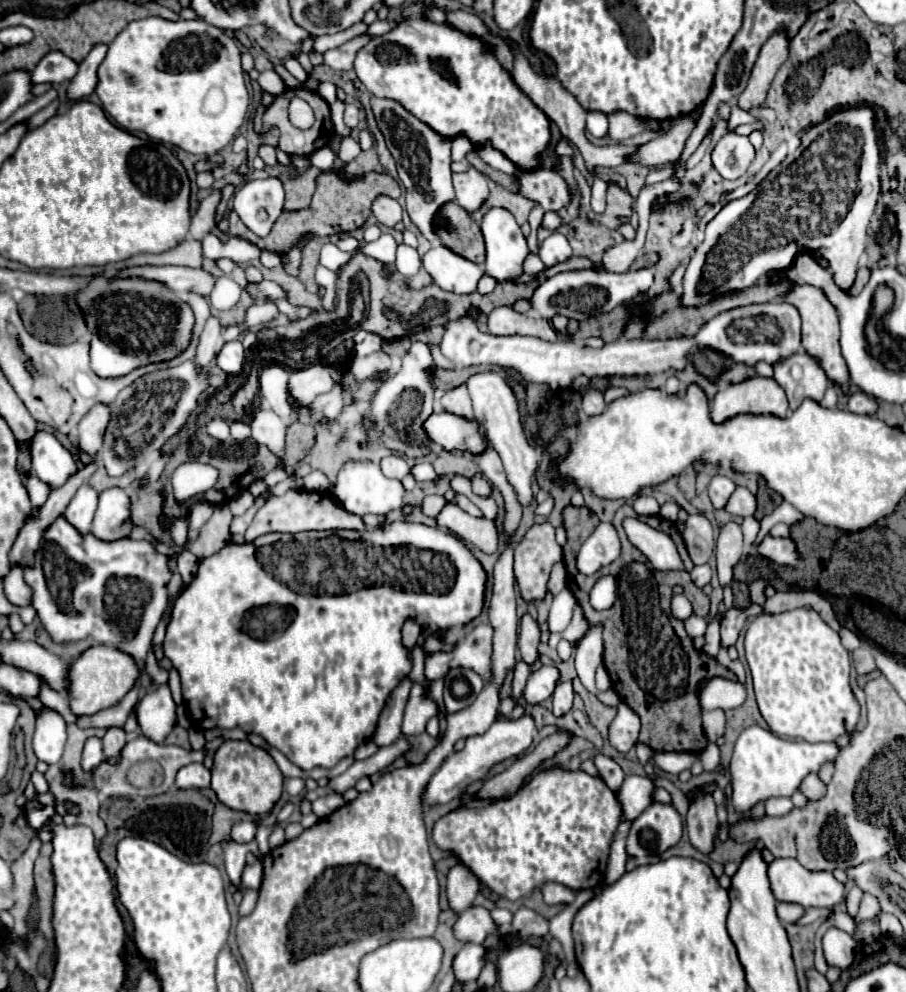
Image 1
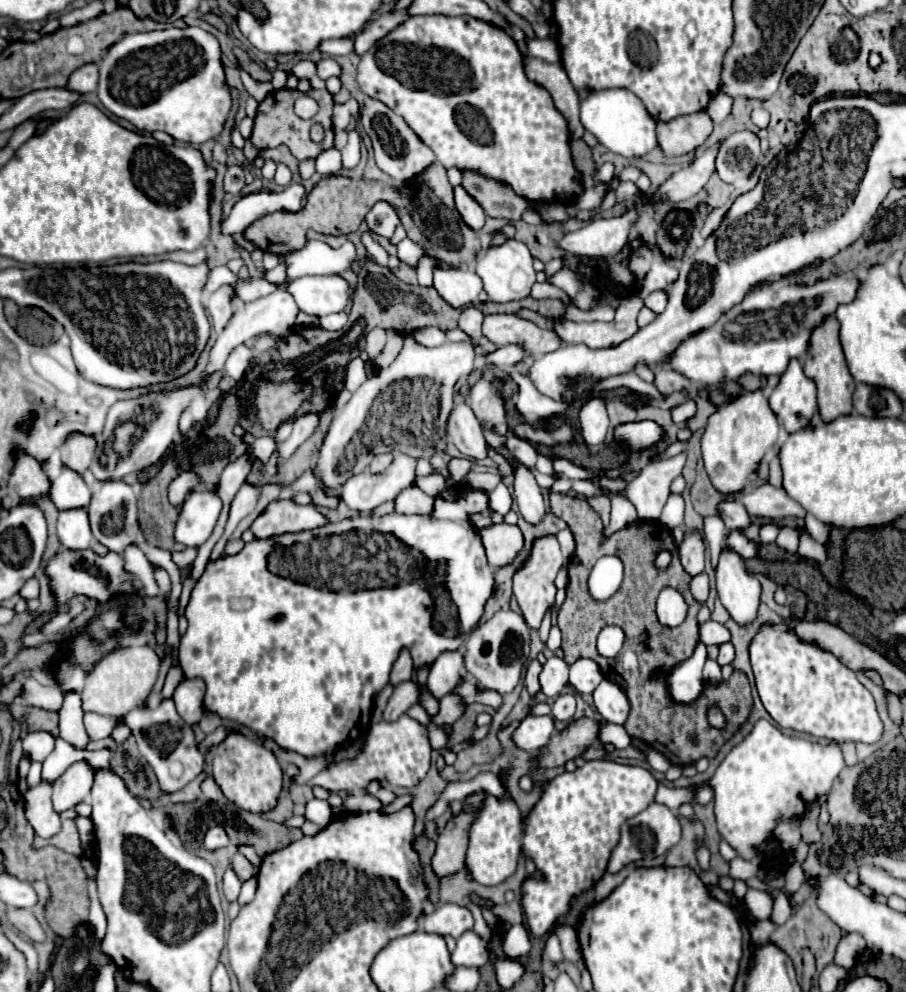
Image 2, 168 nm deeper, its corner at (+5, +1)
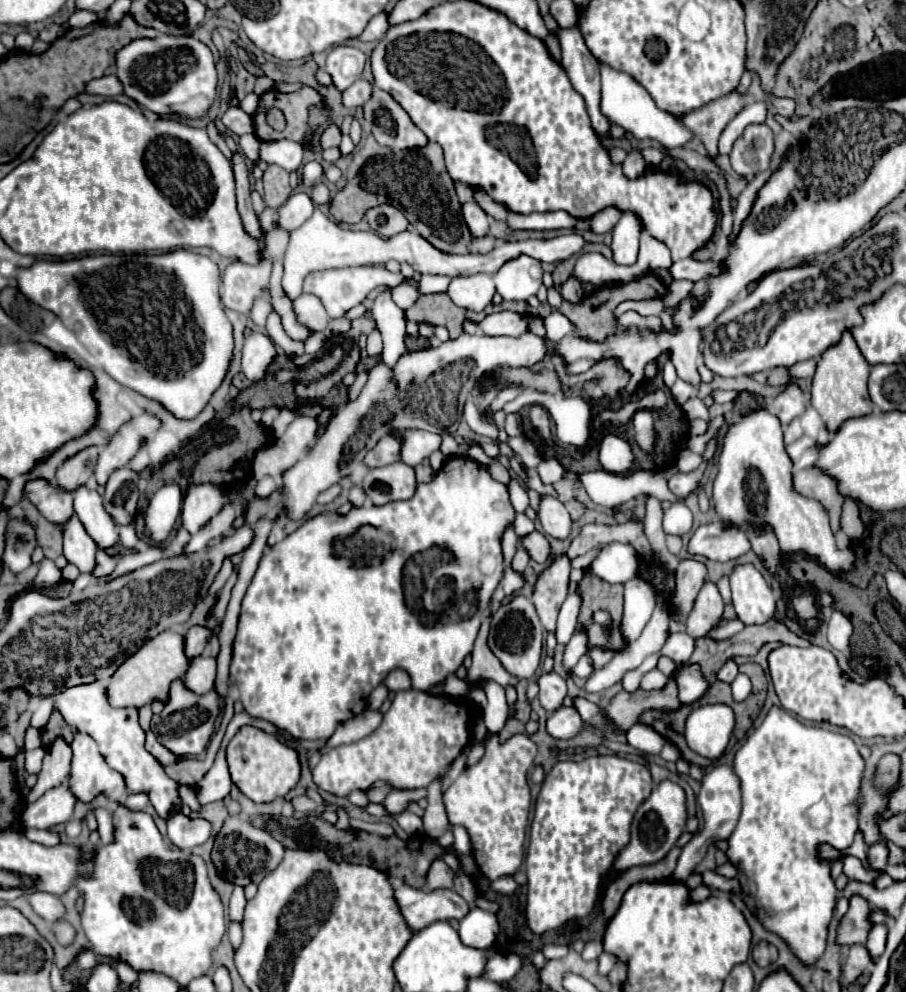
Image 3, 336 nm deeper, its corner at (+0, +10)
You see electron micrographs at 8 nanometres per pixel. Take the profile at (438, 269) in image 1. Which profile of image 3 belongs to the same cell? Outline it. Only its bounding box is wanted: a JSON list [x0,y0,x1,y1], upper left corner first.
[447,273,495,313]

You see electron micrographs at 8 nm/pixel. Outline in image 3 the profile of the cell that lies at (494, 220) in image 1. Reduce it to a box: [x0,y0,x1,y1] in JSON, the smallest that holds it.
[493,255,543,301]

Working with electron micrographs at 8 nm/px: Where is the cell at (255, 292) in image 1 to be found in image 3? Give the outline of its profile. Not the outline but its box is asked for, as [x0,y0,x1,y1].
[303,267,409,319]

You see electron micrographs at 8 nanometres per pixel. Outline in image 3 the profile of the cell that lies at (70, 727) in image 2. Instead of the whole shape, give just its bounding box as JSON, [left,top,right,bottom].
[67,733,147,811]

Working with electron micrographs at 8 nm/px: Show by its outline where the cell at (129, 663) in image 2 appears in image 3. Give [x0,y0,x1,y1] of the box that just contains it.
[109,631,191,707]

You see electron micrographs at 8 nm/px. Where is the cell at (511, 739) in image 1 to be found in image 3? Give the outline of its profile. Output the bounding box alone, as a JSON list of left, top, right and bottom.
[547,707,583,739]

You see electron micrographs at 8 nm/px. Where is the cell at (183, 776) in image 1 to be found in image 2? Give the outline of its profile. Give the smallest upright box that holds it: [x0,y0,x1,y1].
[118,700,204,794]

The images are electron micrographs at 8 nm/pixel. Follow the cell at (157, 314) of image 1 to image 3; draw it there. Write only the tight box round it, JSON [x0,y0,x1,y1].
[17,249,233,419]

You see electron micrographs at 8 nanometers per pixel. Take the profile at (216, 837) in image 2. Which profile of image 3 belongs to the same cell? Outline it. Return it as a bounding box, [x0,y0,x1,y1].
[167,813,211,849]

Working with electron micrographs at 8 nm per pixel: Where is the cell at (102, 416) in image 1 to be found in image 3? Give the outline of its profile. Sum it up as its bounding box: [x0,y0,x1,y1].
[55,447,99,491]

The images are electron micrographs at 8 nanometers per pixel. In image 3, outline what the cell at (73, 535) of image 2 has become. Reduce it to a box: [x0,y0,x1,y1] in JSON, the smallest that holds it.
[63,515,97,573]

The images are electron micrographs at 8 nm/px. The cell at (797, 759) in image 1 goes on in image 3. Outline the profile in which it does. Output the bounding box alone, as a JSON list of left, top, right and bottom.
[725,707,865,967]

